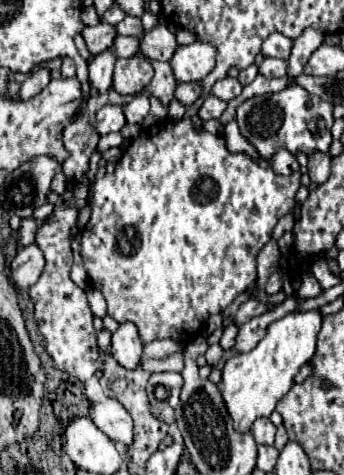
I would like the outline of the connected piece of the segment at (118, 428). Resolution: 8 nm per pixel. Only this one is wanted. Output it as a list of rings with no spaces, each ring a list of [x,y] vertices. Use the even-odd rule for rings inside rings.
[[[104,399],[98,403],[90,403],[90,419],[92,423],[104,431],[114,443],[130,445],[134,437],[132,417],[116,399]]]

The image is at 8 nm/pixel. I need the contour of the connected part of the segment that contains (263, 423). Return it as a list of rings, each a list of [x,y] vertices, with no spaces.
[[[256,419],[252,425],[252,435],[256,439],[258,445],[274,445],[274,435],[276,435],[276,427],[272,425],[270,419]]]

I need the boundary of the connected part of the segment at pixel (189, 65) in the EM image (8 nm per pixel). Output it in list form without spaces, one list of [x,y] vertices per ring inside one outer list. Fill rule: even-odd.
[[[202,41],[180,45],[170,59],[174,77],[178,81],[200,81],[214,69],[214,63],[216,63],[216,49]]]

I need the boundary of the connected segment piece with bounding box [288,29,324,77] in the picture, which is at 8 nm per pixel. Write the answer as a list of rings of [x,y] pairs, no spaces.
[[[304,29],[304,33],[294,39],[294,47],[288,59],[288,77],[302,75],[306,61],[322,45],[322,41],[324,41],[324,35],[316,29]]]

